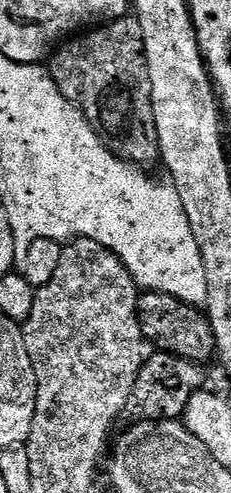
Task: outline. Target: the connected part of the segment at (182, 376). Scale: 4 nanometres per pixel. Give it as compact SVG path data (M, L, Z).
M148 353L143 359L141 372L137 372L133 392L129 392L126 417L131 417L132 423L182 419L191 397L198 390L204 389L203 370L200 363L191 362L176 354Z

